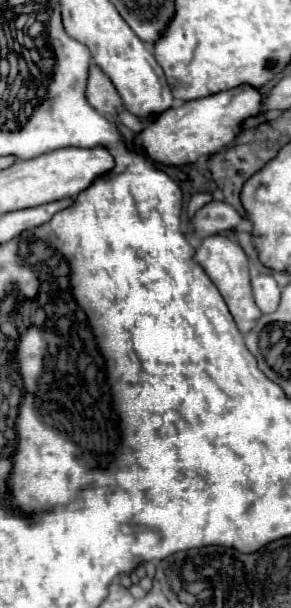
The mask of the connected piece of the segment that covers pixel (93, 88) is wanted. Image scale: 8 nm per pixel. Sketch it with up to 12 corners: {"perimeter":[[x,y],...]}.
{"perimeter":[[90,67],[86,97],[104,115],[124,111],[114,83]]}

